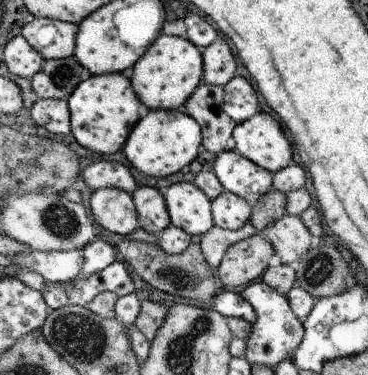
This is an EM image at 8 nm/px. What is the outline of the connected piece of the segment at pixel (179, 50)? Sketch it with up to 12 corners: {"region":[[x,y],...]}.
{"region":[[160,35],[133,69],[149,110],[179,110],[203,77],[189,40]]}

